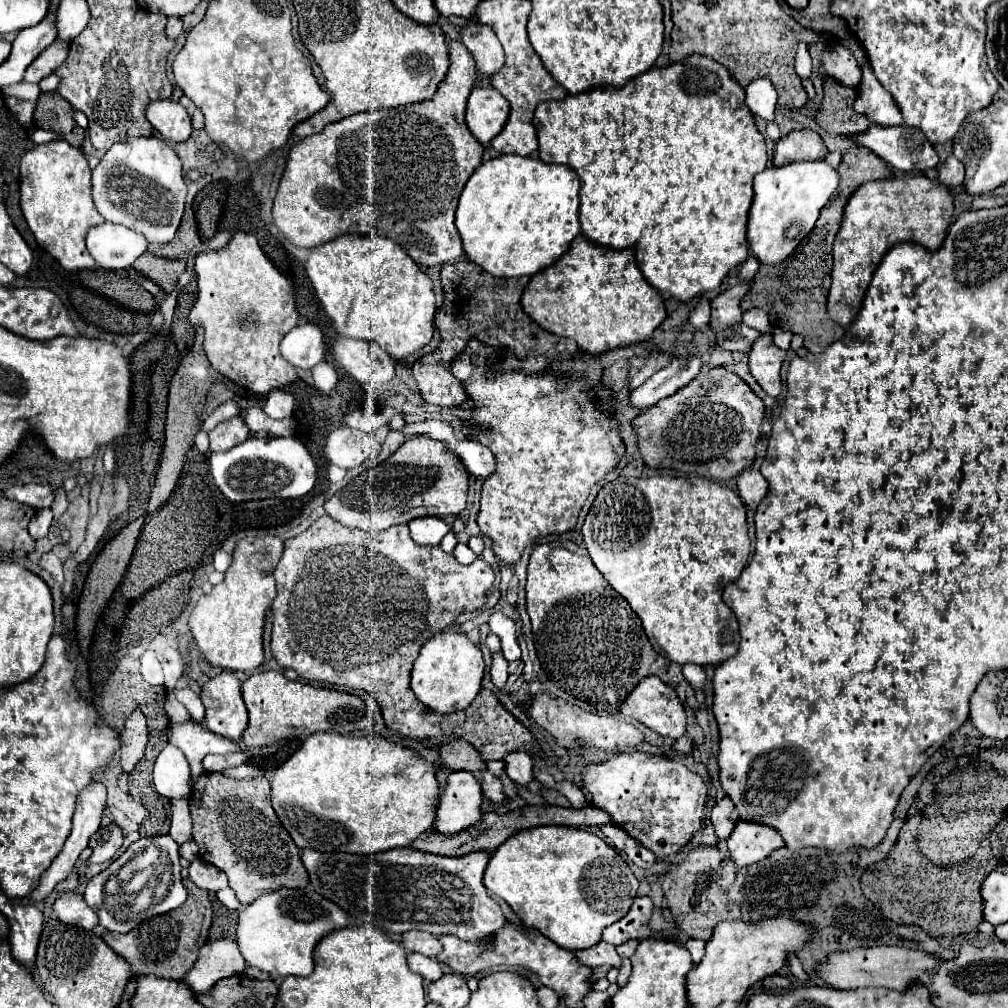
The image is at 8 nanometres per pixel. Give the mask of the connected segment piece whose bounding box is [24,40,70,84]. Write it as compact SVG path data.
M54 40L54 44L50 44L50 48L46 48L42 52L42 56L38 56L38 60L34 60L34 64L30 64L30 68L26 68L24 82L38 84L42 78L50 76L56 68L60 68L60 64L64 64L68 50L70 50L70 42Z

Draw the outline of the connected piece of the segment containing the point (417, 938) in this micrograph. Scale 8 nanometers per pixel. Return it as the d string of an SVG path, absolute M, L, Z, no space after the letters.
M410 930L410 932L402 934L402 944L404 944L406 952L418 952L418 954L424 954L430 958L434 958L442 950L442 944L438 942L436 936L428 934L428 932L420 932L420 930Z

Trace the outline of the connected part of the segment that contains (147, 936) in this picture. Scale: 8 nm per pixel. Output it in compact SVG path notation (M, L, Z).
M190 878L184 880L184 886L188 890L188 900L166 914L154 916L140 926L136 926L128 934L116 934L116 932L106 932L102 938L114 952L118 952L122 958L128 960L132 974L154 974L160 978L170 978L170 980L182 980L186 972L194 966L198 960L198 952L202 944L208 940L208 928L212 922L212 904L208 900L208 892L198 888Z

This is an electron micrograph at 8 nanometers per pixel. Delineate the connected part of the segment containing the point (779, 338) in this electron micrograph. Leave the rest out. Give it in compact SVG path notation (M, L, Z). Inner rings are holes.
M776 328L773 333L773 341L774 343L783 350L789 350L789 341L792 339L793 334L789 331L782 330L780 328Z

